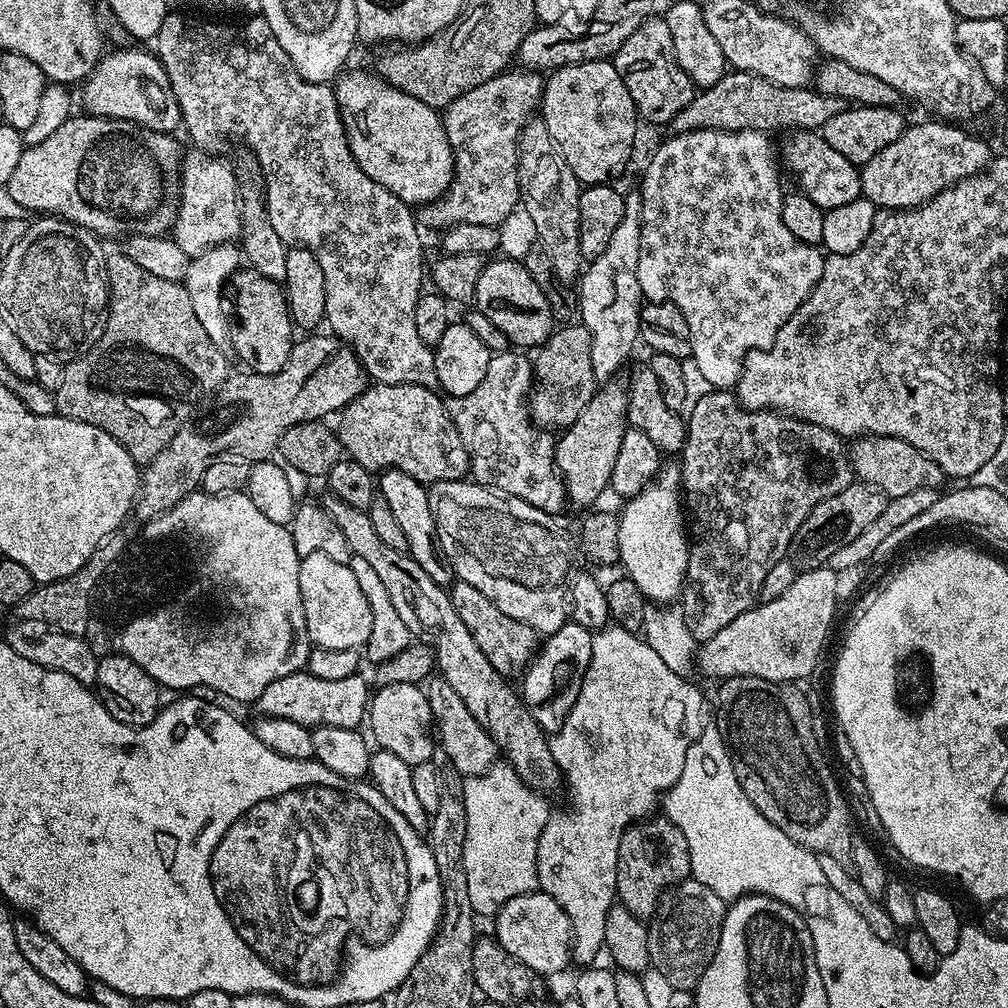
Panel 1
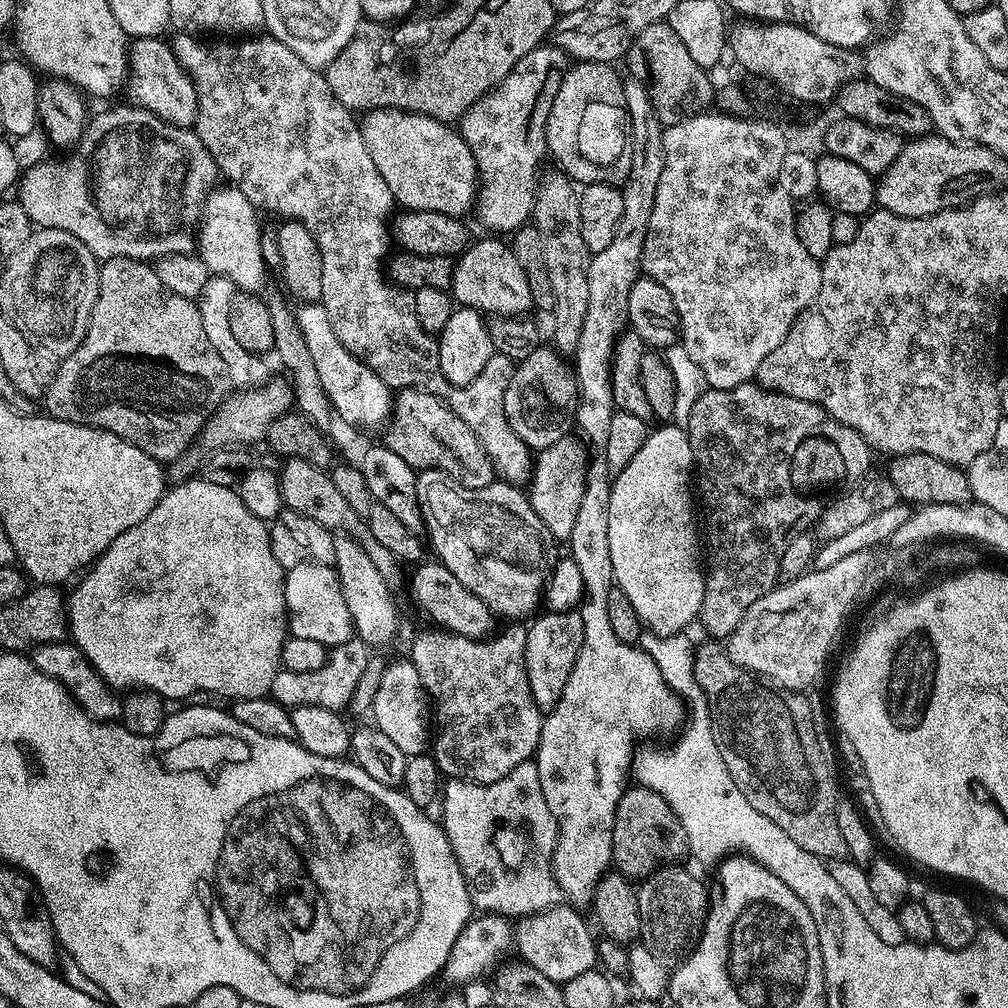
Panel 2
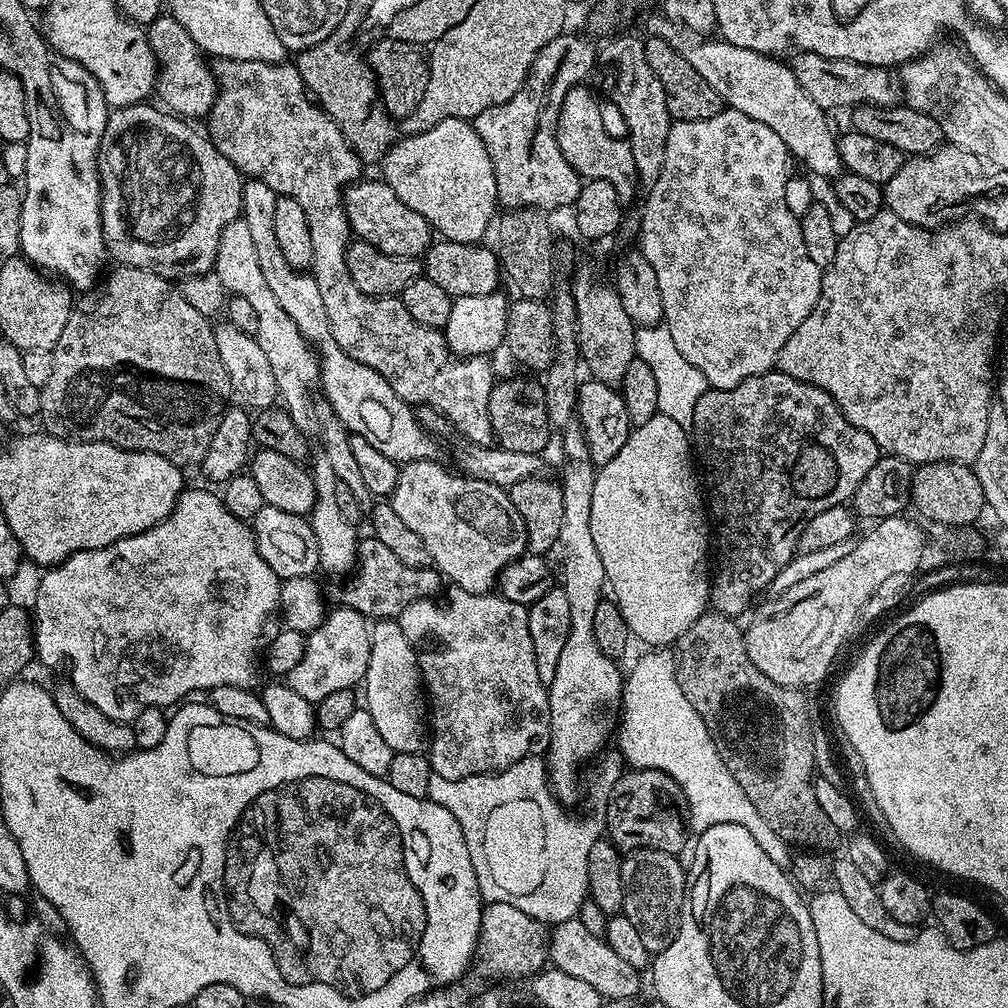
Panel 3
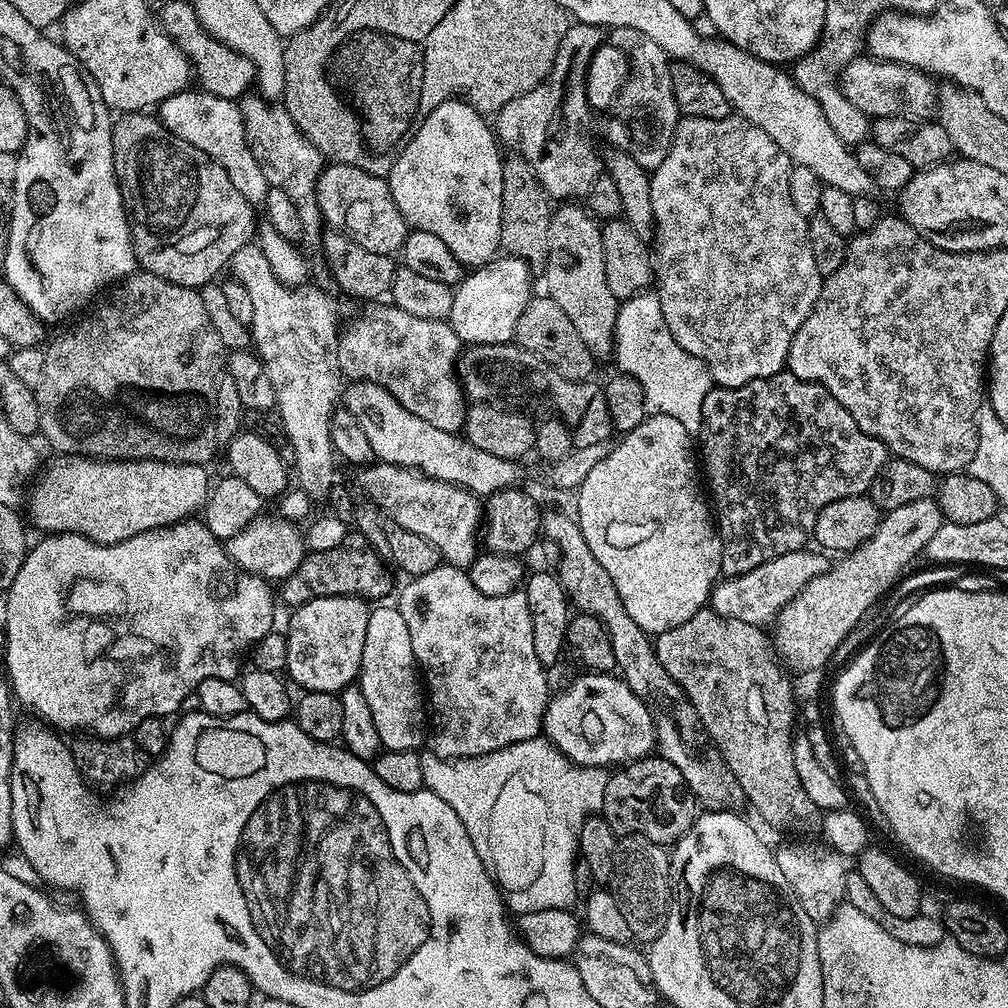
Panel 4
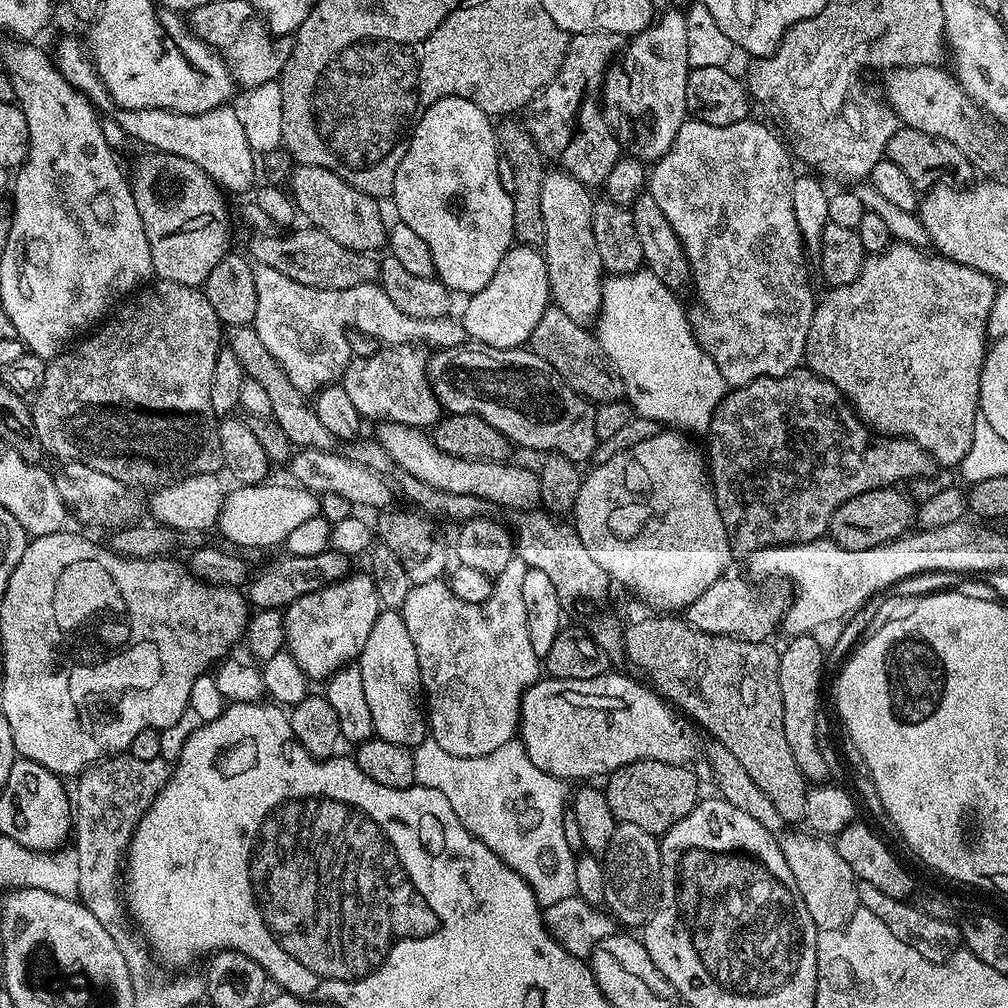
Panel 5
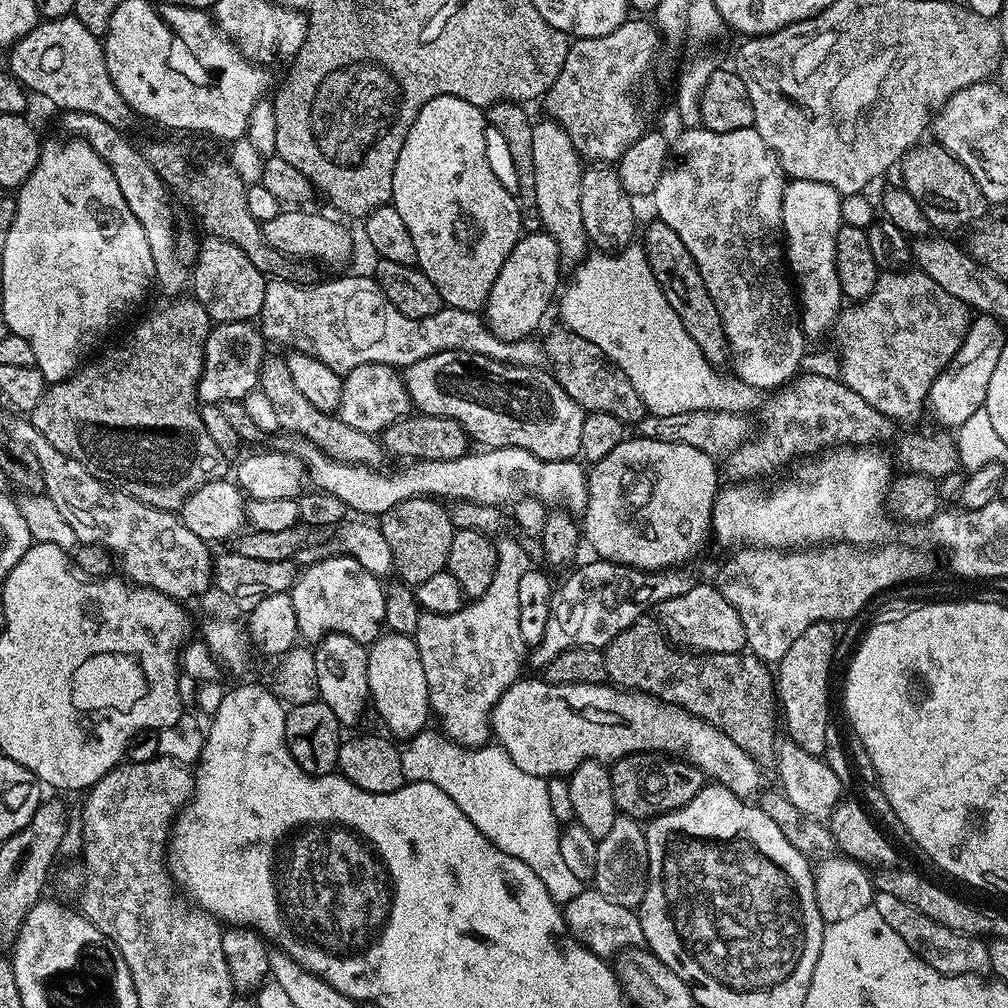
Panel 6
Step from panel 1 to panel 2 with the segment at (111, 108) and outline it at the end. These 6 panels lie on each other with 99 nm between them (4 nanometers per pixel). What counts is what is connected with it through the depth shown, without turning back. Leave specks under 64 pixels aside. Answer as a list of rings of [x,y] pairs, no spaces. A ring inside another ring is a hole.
[[[151,36],[133,39],[128,50],[127,99],[142,110],[150,110],[158,118],[179,128],[192,128],[198,114],[198,100],[192,79],[178,62],[171,43],[167,39]]]

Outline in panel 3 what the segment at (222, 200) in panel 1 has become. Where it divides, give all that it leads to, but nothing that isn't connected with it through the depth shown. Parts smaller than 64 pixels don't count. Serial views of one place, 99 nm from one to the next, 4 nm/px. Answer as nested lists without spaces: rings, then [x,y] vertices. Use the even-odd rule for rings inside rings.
[[[244,219],[230,222],[222,230],[214,270],[218,278],[222,278],[225,293],[246,298],[246,302],[254,306],[254,314],[258,314],[254,335],[270,362],[270,370],[274,372],[279,403],[301,430],[307,429],[314,416],[312,391],[317,391],[320,383],[320,357],[316,349],[300,335],[290,314],[278,306],[278,298],[274,298],[270,286],[266,286],[262,270],[258,270],[258,257]]]

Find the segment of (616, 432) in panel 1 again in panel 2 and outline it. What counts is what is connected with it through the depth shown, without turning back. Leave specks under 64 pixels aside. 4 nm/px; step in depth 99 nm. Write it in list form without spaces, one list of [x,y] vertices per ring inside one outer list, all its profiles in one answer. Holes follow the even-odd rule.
[[[569,434],[554,442],[554,446],[539,449],[535,453],[532,475],[526,485],[528,501],[534,514],[542,518],[545,533],[560,542],[568,541],[574,530],[574,518],[578,518],[578,505],[582,502],[582,490],[586,486],[588,465],[583,447],[585,445],[575,435]]]

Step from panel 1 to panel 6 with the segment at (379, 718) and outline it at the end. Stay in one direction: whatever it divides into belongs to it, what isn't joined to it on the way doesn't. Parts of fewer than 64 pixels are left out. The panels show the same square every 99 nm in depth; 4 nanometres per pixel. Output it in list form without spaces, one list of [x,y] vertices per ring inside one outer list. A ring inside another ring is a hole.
[[[389,631],[387,634],[380,635],[370,645],[368,648],[368,681],[370,682],[368,695],[371,707],[374,709],[374,712],[376,708],[381,722],[389,728],[387,731],[393,737],[400,736],[399,739],[405,741],[412,736],[417,736],[429,727],[430,698],[428,697],[428,687],[426,686],[426,670],[422,670],[422,658],[418,654],[416,641],[411,635]]]

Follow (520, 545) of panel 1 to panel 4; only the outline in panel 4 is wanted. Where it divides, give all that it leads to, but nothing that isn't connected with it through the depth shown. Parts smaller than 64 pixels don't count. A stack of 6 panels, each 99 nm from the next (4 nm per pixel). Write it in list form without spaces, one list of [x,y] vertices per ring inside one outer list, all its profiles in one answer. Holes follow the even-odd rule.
[[[374,462],[369,466],[361,467],[357,472],[360,473],[357,474],[356,480],[360,483],[361,490],[364,491],[363,495],[373,500],[395,527],[405,528],[421,538],[426,538],[426,542],[430,542],[430,546],[439,550],[441,557],[447,563],[454,564],[457,568],[467,569],[468,565],[476,559],[478,555],[476,540],[478,544],[478,537],[482,532],[481,497],[473,492],[467,492],[465,488],[459,488],[457,484],[431,480],[430,477],[413,471],[412,468],[403,468],[397,464]]]

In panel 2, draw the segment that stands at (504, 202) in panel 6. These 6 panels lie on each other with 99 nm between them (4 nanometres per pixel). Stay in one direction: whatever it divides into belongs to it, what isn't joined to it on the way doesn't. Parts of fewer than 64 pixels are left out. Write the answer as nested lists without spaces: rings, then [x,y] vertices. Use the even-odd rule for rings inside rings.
[[[373,108],[363,113],[359,126],[366,142],[366,150],[370,150],[374,166],[378,166],[378,174],[382,174],[386,186],[390,186],[393,201],[401,209],[437,212],[457,218],[467,217],[467,212],[469,215],[473,211],[478,195],[476,159],[455,127],[449,126],[443,120],[435,120],[417,112],[403,112],[397,108]]]

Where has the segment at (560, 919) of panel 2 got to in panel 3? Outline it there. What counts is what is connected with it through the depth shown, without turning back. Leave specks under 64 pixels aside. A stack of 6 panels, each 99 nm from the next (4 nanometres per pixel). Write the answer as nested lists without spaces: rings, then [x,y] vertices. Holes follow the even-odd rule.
[[[578,919],[567,920],[551,929],[547,937],[547,959],[551,967],[562,970],[573,978],[582,978],[582,982],[594,986],[594,990],[598,990],[598,994],[605,1001],[631,1001],[640,992],[641,969],[630,966],[630,962],[625,962],[619,954],[614,954],[607,941],[590,934]]]

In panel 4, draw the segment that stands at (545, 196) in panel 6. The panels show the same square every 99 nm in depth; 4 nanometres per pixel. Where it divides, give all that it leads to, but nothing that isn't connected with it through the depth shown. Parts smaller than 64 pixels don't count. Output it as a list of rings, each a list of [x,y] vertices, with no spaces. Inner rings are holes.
[[[564,202],[553,211],[550,222],[550,250],[548,251],[548,261],[544,264],[542,275],[546,295],[554,298],[562,310],[566,310],[566,318],[574,322],[574,330],[578,330],[578,335],[582,342],[597,358],[603,356],[611,357],[616,347],[616,319],[620,313],[620,304],[610,294],[610,286],[606,282],[606,258],[602,258],[602,234],[601,225],[595,216],[588,211],[587,207],[576,202]]]

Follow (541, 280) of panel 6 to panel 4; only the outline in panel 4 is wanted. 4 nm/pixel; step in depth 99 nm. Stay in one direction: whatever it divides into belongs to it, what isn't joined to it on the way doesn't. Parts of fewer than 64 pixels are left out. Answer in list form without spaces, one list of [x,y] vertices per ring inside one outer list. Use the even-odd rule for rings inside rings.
[[[507,254],[497,255],[483,268],[469,271],[452,293],[452,305],[447,323],[458,334],[461,345],[506,344],[515,337],[518,320],[532,301],[533,269],[522,258]]]

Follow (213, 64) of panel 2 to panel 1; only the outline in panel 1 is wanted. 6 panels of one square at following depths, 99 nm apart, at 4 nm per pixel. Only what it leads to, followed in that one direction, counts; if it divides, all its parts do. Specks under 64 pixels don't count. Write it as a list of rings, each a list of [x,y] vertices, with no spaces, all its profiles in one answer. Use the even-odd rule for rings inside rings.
[[[180,10],[169,11],[168,17],[162,22],[162,30],[158,30],[154,41],[155,54],[170,78],[172,89],[179,95],[183,123],[209,124],[214,131],[221,132],[224,136],[237,136],[238,139],[248,143],[249,150],[256,155],[256,160],[260,163],[258,172],[262,177],[264,201],[270,214],[270,226],[274,226],[274,234],[278,234],[278,238],[282,238],[284,244],[310,250],[318,258],[318,266],[322,266],[322,278],[326,278],[324,319],[327,327],[332,327],[329,328],[331,335],[354,349],[356,357],[364,365],[365,373],[378,384],[413,384],[435,389],[436,353],[433,345],[422,342],[422,338],[418,338],[418,330],[414,330],[414,306],[418,306],[418,298],[422,295],[420,283],[426,280],[426,268],[423,268],[424,244],[420,241],[422,232],[418,227],[417,217],[409,205],[401,202],[394,194],[390,194],[386,186],[378,186],[378,182],[374,182],[374,178],[370,178],[370,174],[366,174],[362,166],[358,166],[348,145],[333,85],[315,84],[302,78],[302,74],[298,74],[296,67],[290,62],[286,50],[278,46],[278,38],[274,38],[268,23],[259,14],[245,19],[248,20],[245,24],[211,24],[208,20],[191,20],[188,16],[191,15]],[[520,350],[495,353],[490,358],[490,366],[486,366],[486,378],[478,382],[478,390],[465,396],[445,395],[443,401],[471,457],[470,472],[475,483],[482,484],[485,488],[494,488],[497,492],[503,492],[505,496],[522,498],[538,510],[556,514],[559,513],[559,508],[566,504],[564,478],[560,475],[560,469],[556,467],[558,440],[551,431],[537,426],[530,419],[534,364],[529,357],[527,360],[524,356],[527,355]]]

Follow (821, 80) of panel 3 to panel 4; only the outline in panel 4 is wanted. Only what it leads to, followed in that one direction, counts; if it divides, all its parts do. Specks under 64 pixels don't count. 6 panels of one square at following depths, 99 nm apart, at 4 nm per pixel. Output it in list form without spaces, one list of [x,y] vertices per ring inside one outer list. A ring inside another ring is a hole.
[[[861,54],[844,67],[838,83],[844,97],[870,118],[931,120],[938,112],[937,85],[927,72],[920,72],[905,64],[895,64],[889,60],[878,60],[871,55]]]

